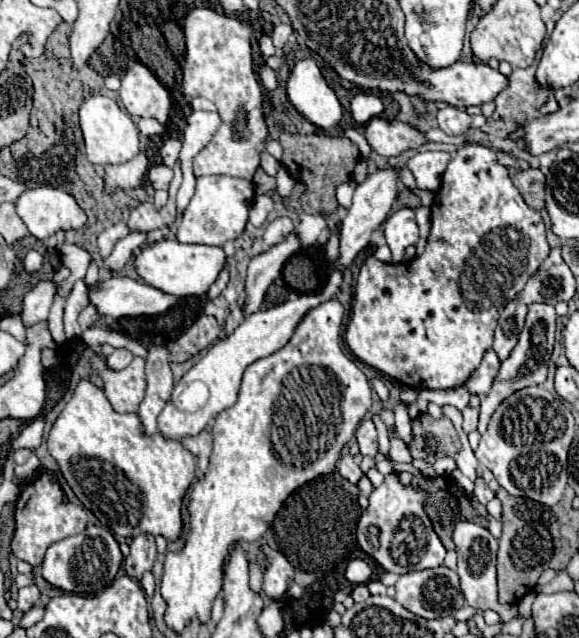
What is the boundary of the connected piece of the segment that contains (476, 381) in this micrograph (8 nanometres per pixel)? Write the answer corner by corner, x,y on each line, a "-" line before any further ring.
490,349
490,351
486,351
482,365
470,375
470,379
464,383
464,387
468,389
470,395
486,395
490,391
494,377
498,375
498,369
500,369
500,361
498,361
496,353

